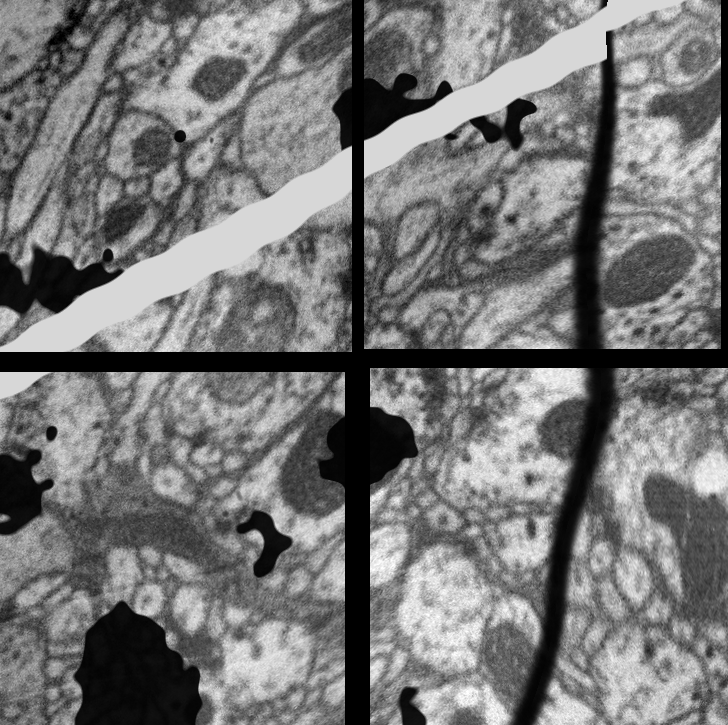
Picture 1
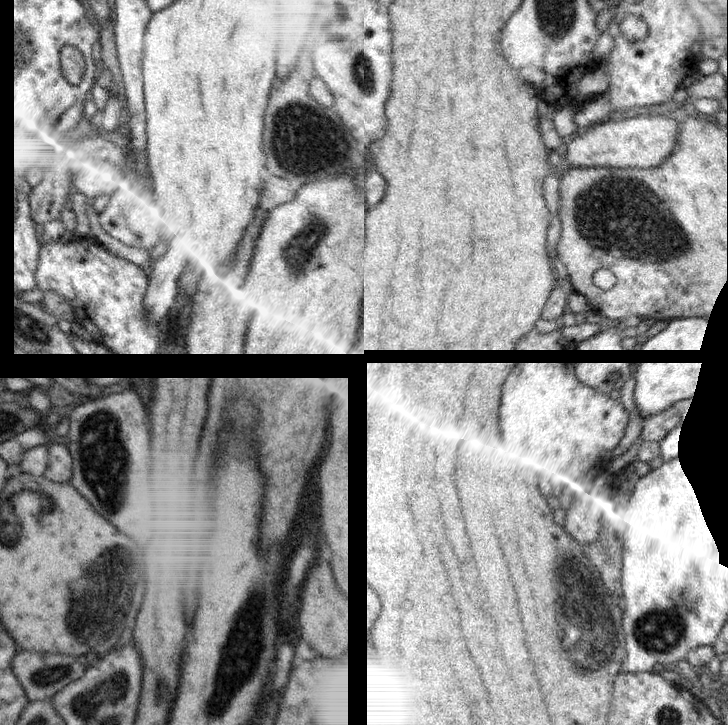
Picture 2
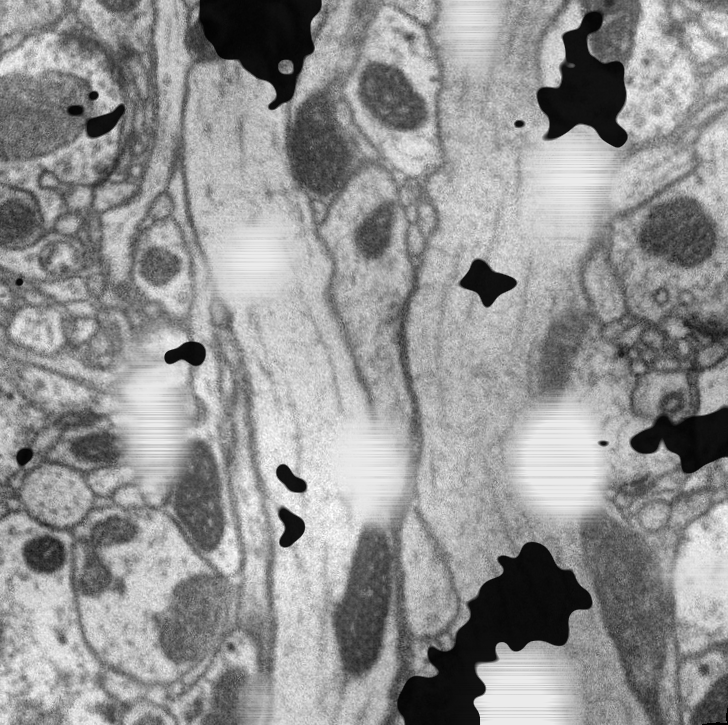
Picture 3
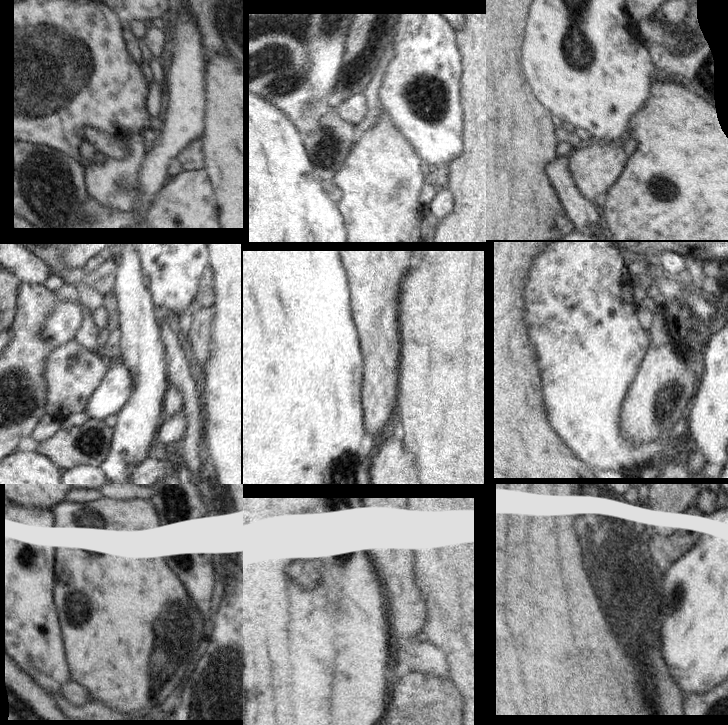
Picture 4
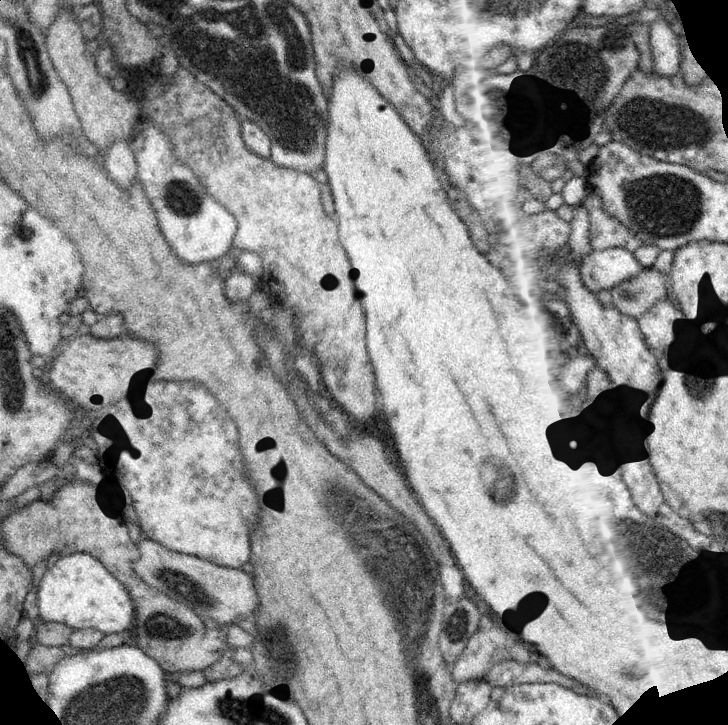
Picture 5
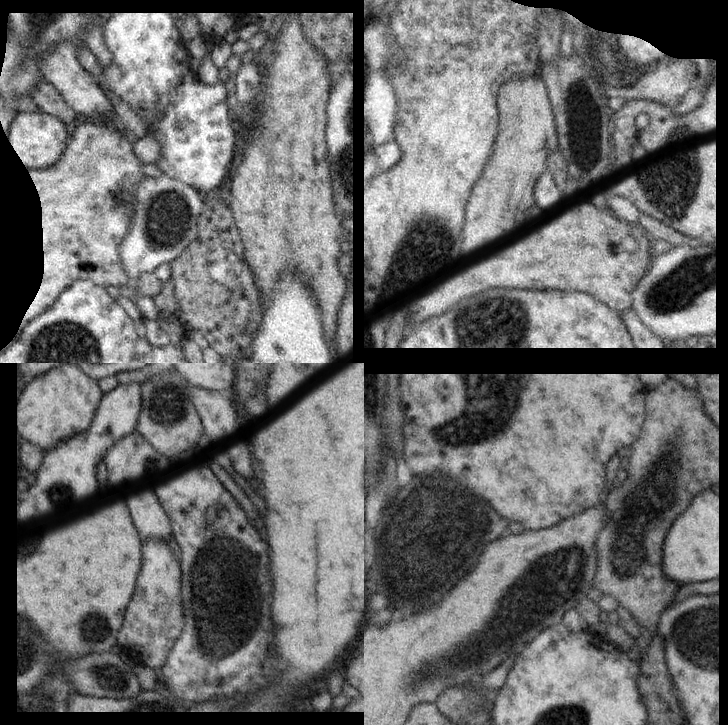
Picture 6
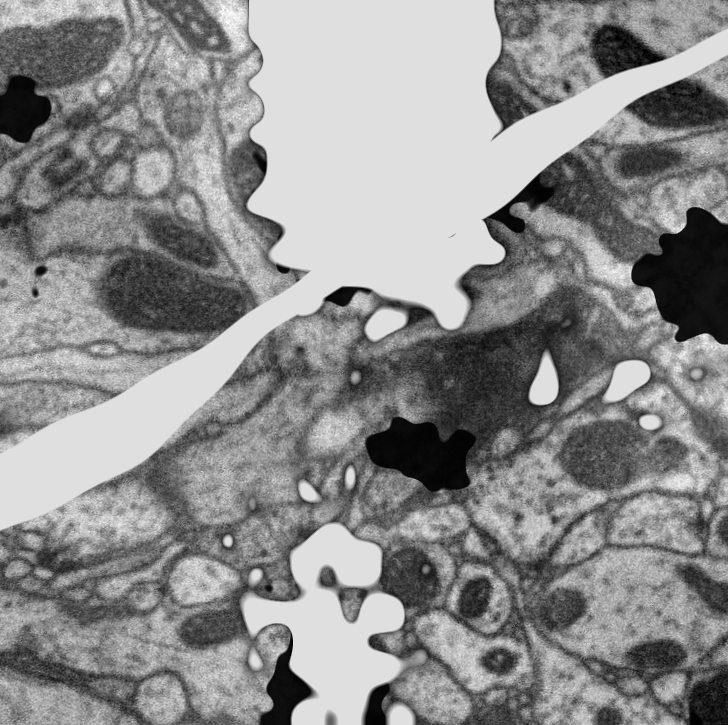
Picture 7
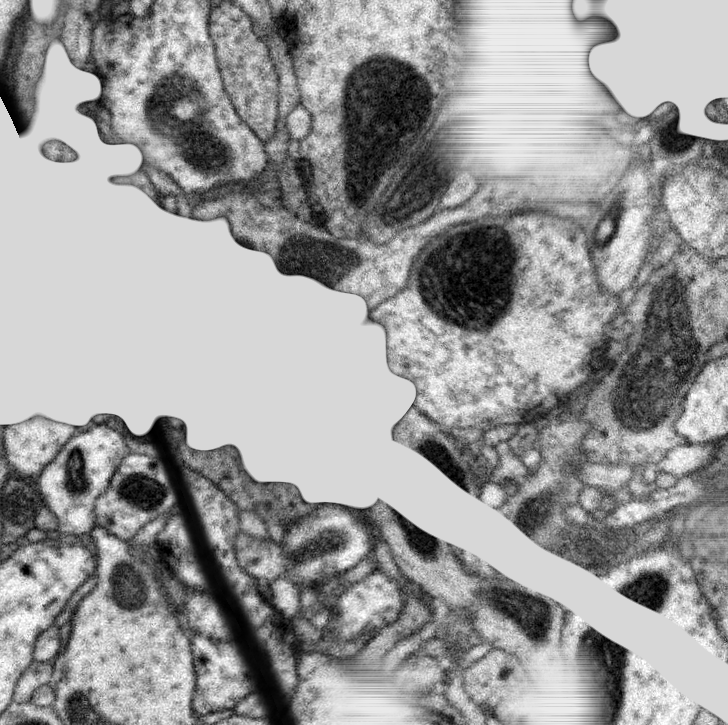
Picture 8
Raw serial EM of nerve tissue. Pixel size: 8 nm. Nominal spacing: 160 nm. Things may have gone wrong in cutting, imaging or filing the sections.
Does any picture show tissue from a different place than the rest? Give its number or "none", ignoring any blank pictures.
1

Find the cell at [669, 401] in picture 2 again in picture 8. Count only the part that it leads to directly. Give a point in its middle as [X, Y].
[721, 398]

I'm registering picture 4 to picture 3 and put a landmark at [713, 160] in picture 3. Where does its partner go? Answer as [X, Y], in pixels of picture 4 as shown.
[675, 144]

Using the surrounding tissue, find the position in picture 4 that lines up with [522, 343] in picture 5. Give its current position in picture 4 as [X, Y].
[215, 436]

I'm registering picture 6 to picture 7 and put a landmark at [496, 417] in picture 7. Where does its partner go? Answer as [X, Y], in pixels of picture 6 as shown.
[287, 485]

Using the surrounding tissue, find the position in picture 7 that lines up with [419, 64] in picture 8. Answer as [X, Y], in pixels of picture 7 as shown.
[78, 251]

